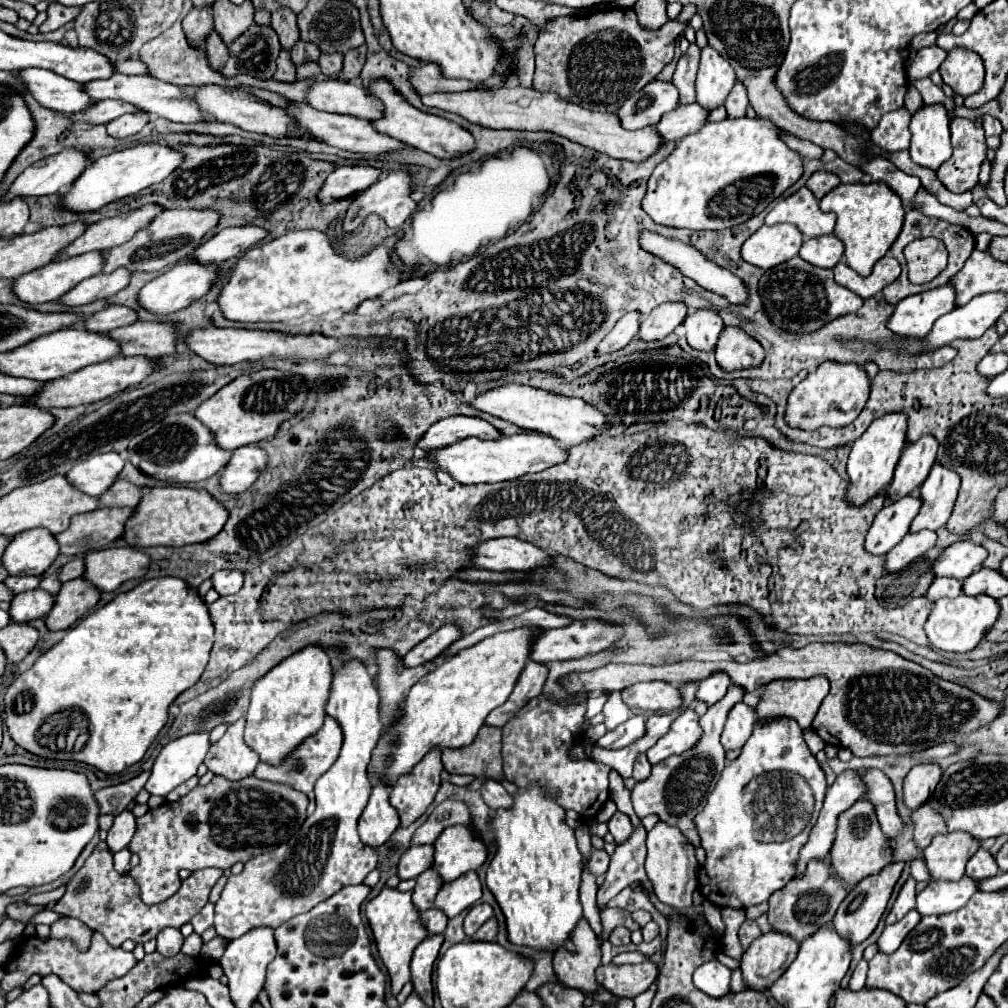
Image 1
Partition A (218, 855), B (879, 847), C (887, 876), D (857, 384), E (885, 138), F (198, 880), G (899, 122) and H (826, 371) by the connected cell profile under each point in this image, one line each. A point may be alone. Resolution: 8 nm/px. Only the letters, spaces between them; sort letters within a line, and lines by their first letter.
A
B
C
D H
E G
F

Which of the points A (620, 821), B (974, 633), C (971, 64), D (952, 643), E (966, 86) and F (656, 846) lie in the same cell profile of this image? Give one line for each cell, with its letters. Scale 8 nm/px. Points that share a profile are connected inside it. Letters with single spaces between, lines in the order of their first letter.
A
B D
C E
F

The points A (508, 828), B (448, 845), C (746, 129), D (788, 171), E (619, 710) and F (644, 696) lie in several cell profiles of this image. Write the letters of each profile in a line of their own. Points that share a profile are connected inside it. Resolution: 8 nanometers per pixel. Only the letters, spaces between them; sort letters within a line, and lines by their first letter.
A
B
C D
E
F

